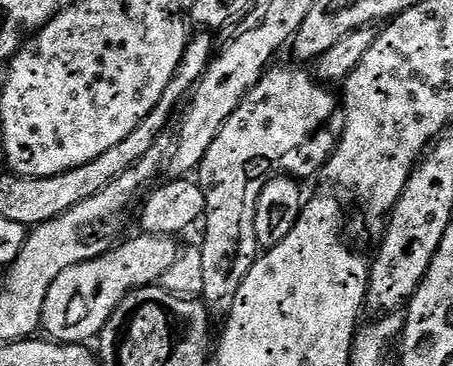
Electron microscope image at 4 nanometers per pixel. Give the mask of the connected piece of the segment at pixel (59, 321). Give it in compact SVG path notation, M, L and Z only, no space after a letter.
M141 233L140 238L132 238L120 247L109 248L99 258L74 264L74 268L66 268L54 284L50 284L50 292L46 292L46 304L42 308L42 330L51 341L61 344L88 344L99 335L100 330L110 320L111 314L122 304L122 300L131 290L141 289L159 283L164 273L176 263L178 249L171 237Z

